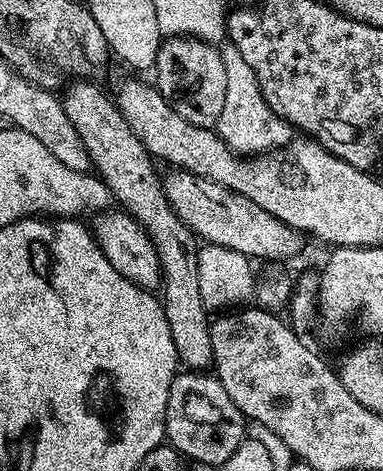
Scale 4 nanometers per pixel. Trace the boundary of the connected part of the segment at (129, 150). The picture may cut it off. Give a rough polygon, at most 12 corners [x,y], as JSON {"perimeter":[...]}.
{"perimeter":[[94,80],[60,101],[91,165],[154,242],[183,367],[213,363],[199,239]]}

